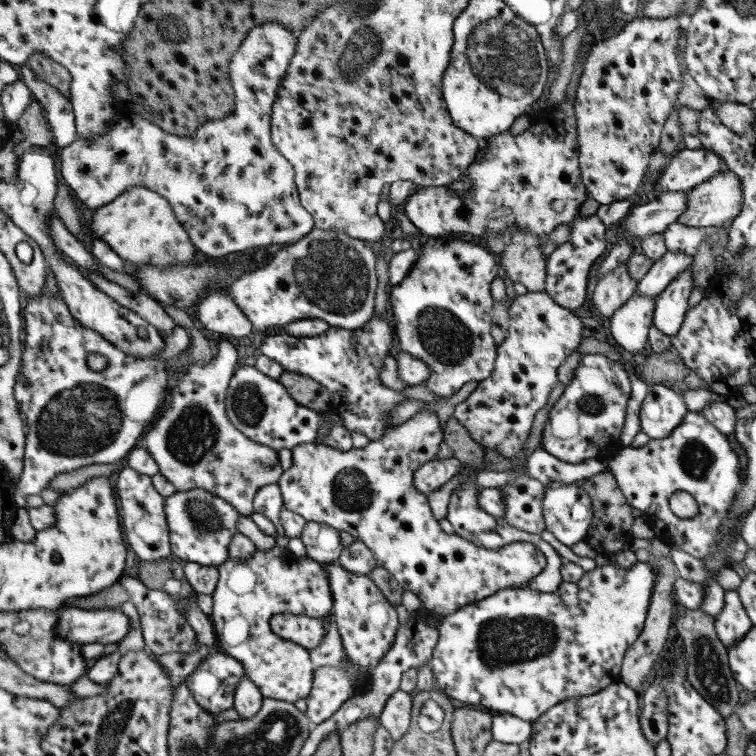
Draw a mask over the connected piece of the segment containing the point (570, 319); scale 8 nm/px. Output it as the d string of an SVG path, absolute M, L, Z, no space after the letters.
M527 291L526 294L517 296L509 306L509 314L508 336L498 345L496 365L492 374L478 381L470 395L456 405L453 416L468 430L474 442L482 444L485 452L494 450L501 453L504 458L517 458L512 471L521 472L527 467L524 444L528 440L534 414L546 406L548 396L558 382L558 367L564 364L567 356L577 350L581 337L588 331L573 309L556 304L545 291Z

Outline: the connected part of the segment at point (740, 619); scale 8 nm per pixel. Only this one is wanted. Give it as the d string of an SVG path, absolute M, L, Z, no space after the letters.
M735 591L725 592L722 612L715 617L715 629L722 644L730 648L742 640L752 627L739 595Z

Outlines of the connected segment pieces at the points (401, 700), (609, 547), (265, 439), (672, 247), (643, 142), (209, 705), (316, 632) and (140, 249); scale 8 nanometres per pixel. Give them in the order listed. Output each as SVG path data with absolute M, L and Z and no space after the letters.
M400 689L390 694L379 720L381 725L391 734L394 742L402 738L411 723L411 700L409 695Z
M609 466L594 476L583 479L579 482L586 494L592 499L593 519L590 529L584 541L599 554L611 554L625 550L630 547L634 538L632 526L635 515L632 515L633 507L628 504L626 497L617 485L617 480L609 469Z
M241 365L235 370L229 382L225 407L228 420L242 434L275 451L283 448L293 450L298 444L316 443L319 428L323 424L321 413L298 404L278 379L266 376L254 365Z
M673 222L663 232L667 250L671 253L684 253L693 257L699 244L707 242L709 246L726 248L729 239L729 230L724 227L693 227Z
M635 17L617 34L594 44L585 58L575 97L579 167L590 197L602 204L632 200L647 174L650 156L657 150L660 132L672 114L682 90L682 65L678 61L680 17Z
M219 650L198 664L186 684L203 709L220 716L233 707L235 690L242 677L245 677L242 664Z
M286 613L274 615L270 628L284 639L294 641L308 650L316 648L327 635L328 623L320 618Z
M138 186L127 189L112 202L96 209L92 217L90 233L91 239L102 239L109 247L116 252L121 259L128 262L130 266L141 267L142 265L152 265L159 269L169 269L168 266L180 263L189 265L202 259L196 259L199 250L194 248L186 229L178 222L173 208L166 198L161 194L153 192L148 188Z

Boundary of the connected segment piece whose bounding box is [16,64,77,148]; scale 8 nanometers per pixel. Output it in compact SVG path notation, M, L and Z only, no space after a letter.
M27 64L16 68L19 70L20 81L28 86L33 97L45 112L45 118L52 134L52 143L62 148L70 146L77 137L71 99L62 95L58 90L50 88L50 84L40 82Z

